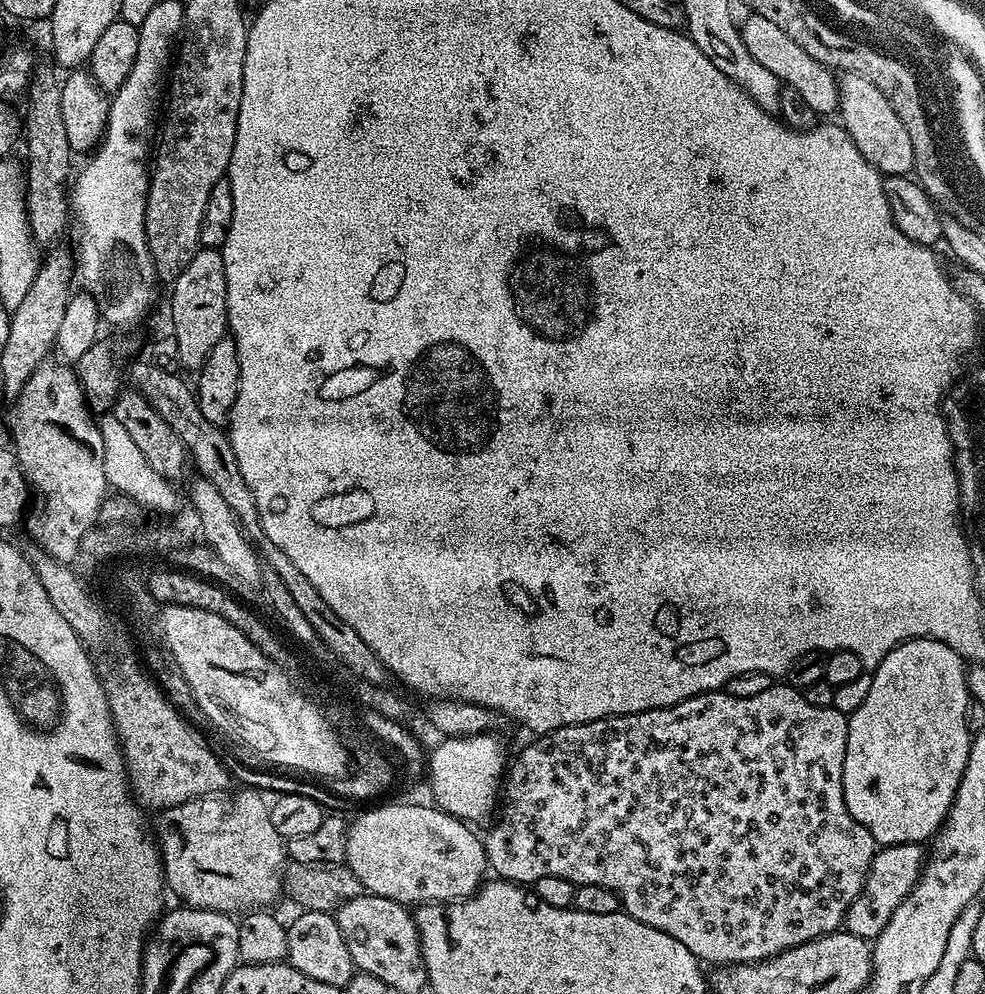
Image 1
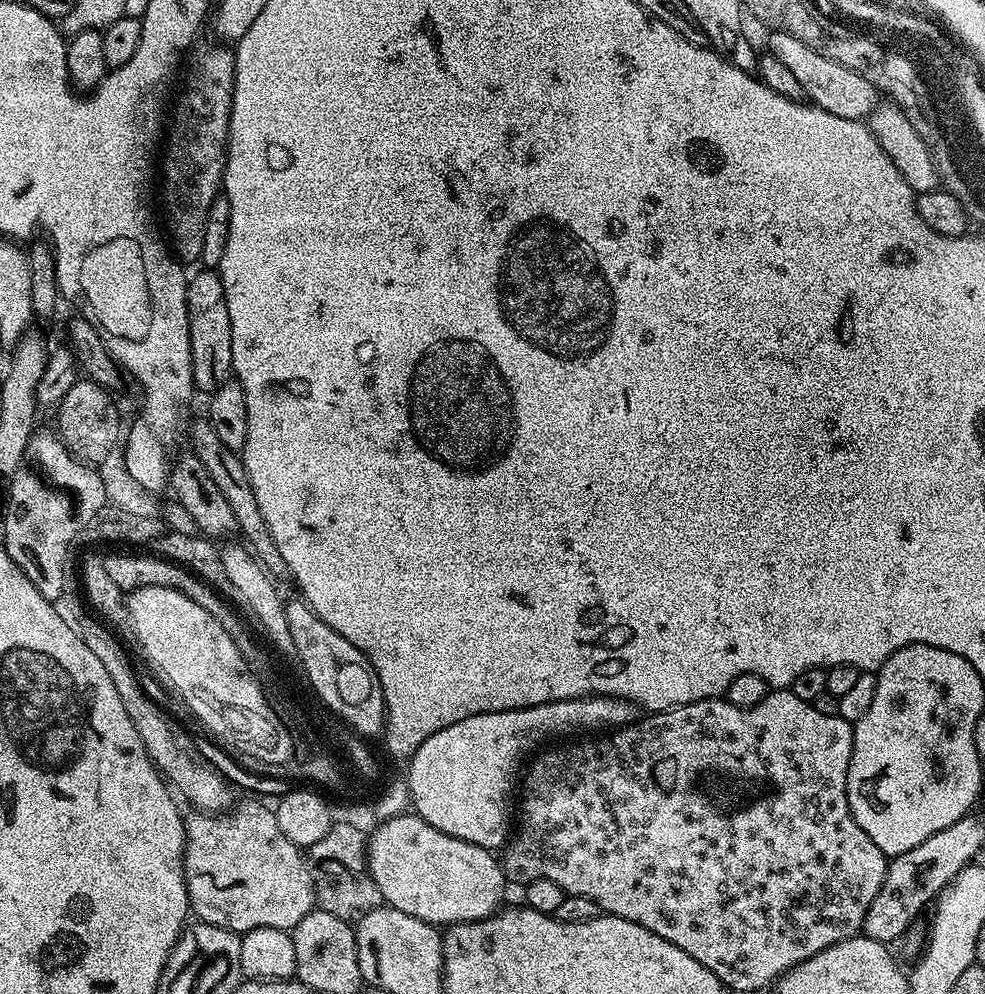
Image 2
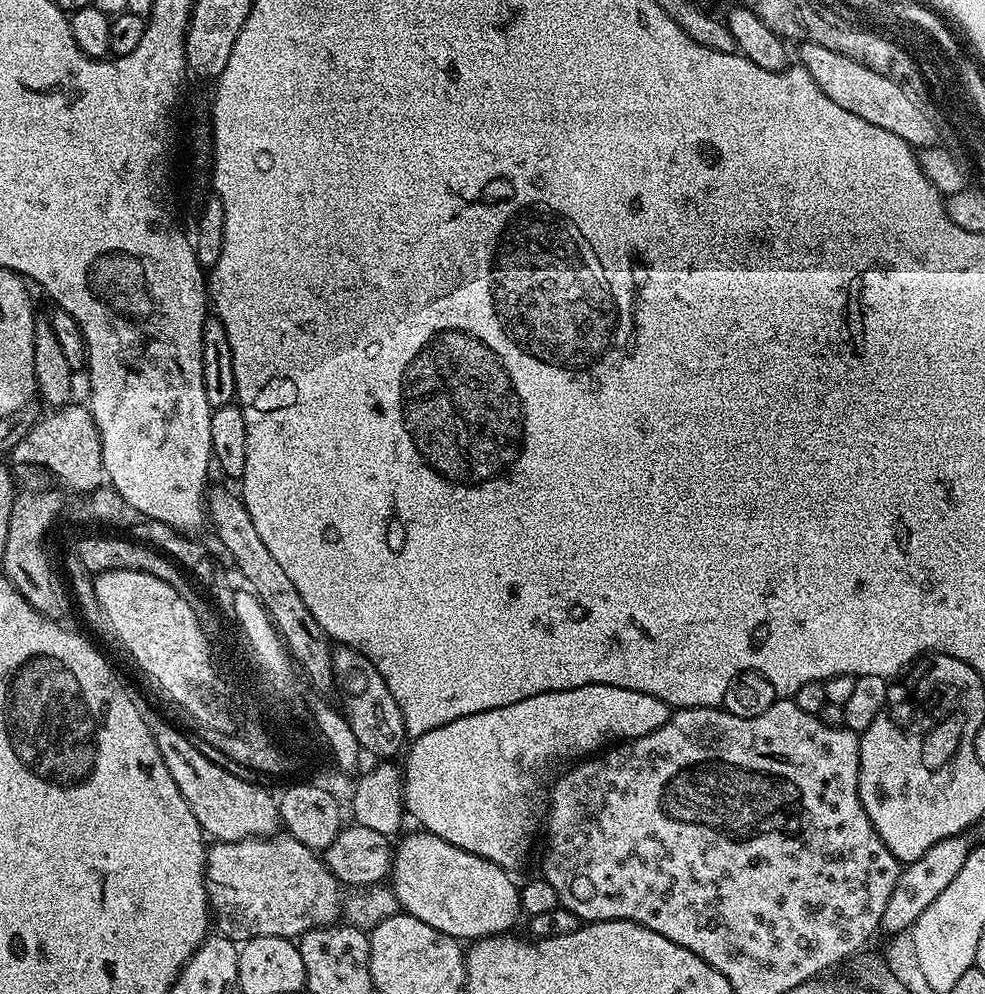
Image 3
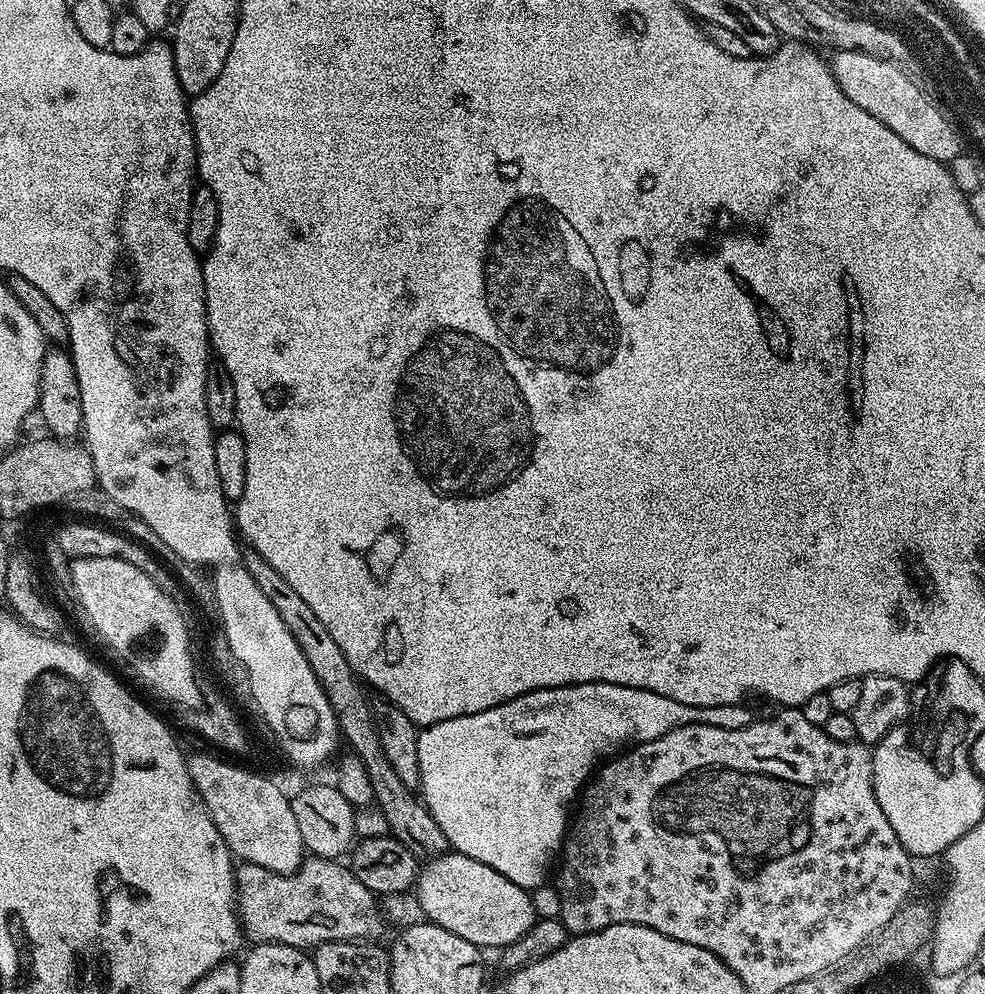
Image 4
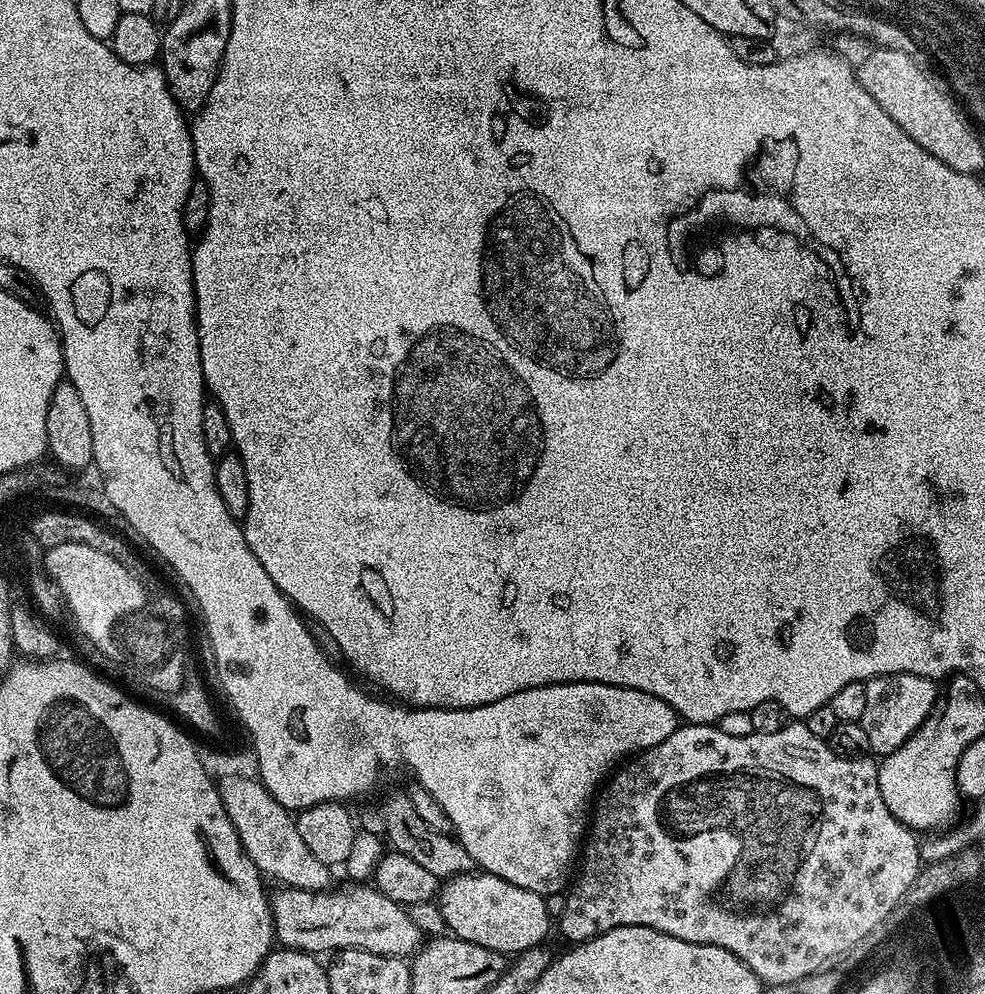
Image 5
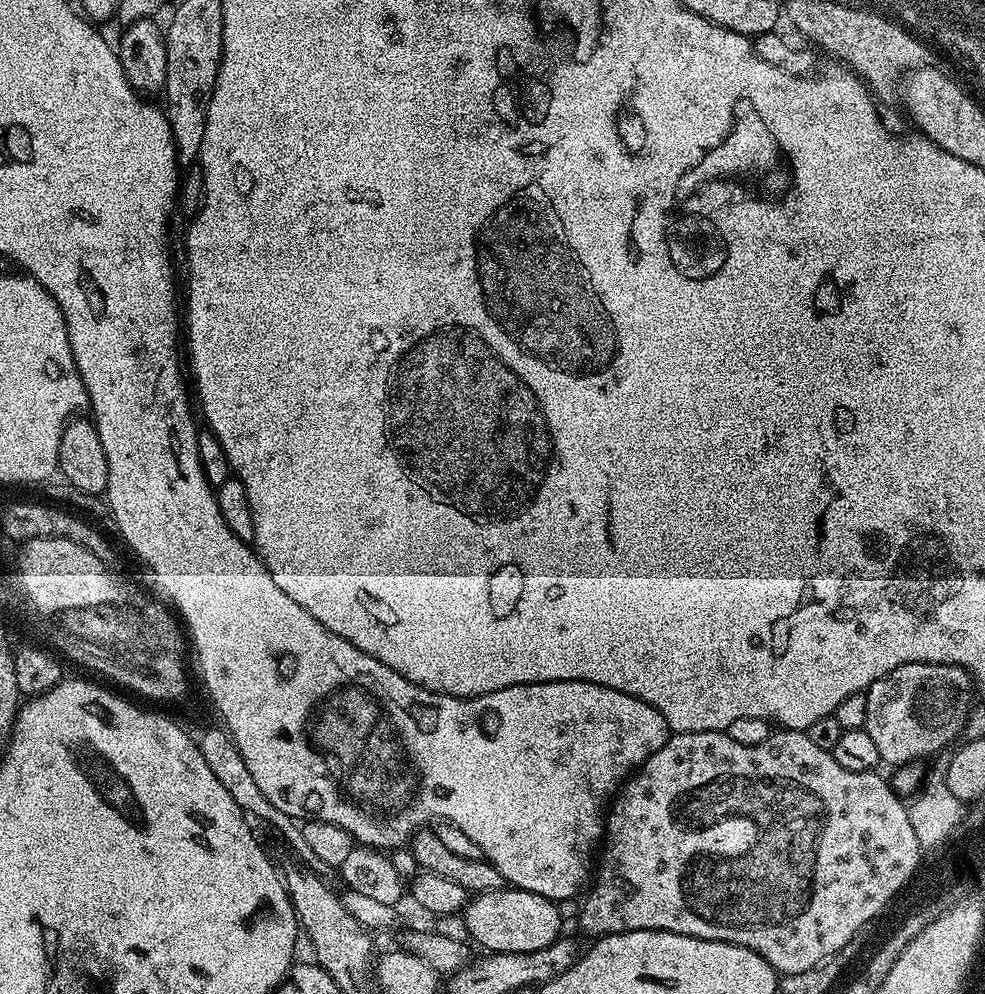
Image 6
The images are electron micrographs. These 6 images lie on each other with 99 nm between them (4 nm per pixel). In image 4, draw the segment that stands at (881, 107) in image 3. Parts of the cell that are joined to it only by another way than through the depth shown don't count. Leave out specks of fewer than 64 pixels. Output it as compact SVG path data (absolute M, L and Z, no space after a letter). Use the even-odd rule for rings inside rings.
M836 52L833 57L830 67L850 102L862 106L862 110L866 110L866 114L873 118L878 118L882 126L890 126L890 130L894 130L902 142L910 142L910 146L914 146L918 154L926 154L926 158L951 162L960 155L956 151L956 137L952 134L952 129L936 115L935 108L928 105L923 87L897 64L865 52Z

